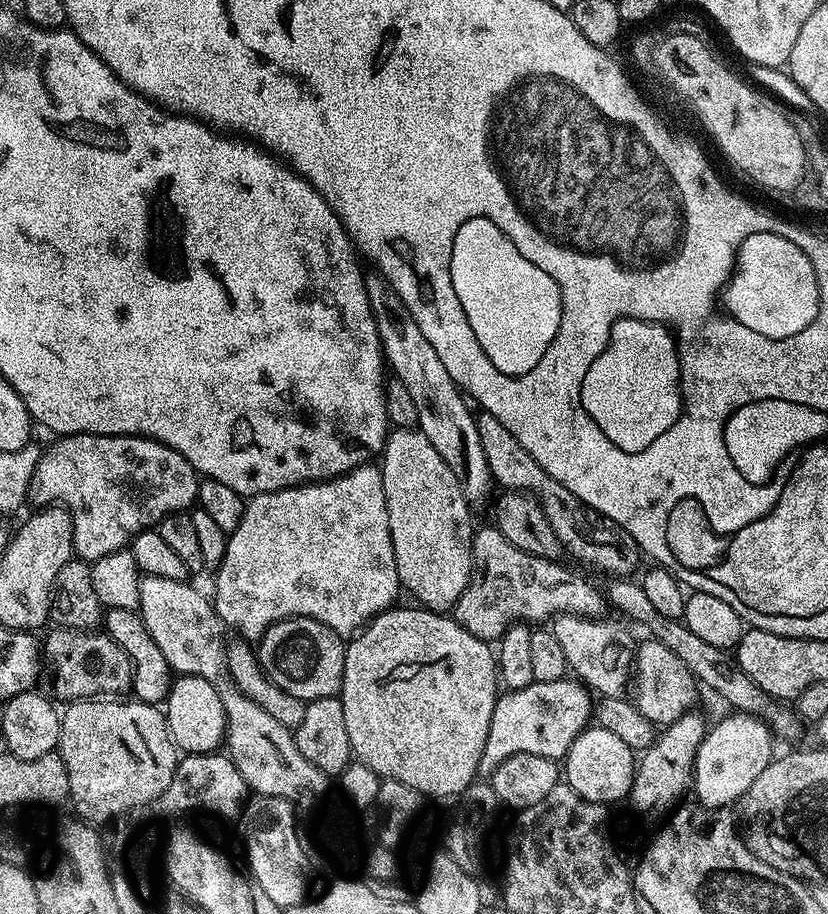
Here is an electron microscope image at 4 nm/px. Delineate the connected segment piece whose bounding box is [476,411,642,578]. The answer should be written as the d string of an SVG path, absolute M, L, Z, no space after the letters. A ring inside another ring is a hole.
M481 411L476 416L478 426L478 442L482 442L482 454L486 454L486 462L492 471L493 481L506 490L517 490L532 493L540 501L540 509L546 514L554 534L559 538L565 553L569 552L576 560L597 568L600 572L609 572L612 578L628 578L633 575L632 571L642 561L640 547L634 542L634 538L622 526L613 524L604 516L599 516L593 508L586 508L580 499L562 482L550 478L530 454L526 454L522 442L494 418L494 414Z

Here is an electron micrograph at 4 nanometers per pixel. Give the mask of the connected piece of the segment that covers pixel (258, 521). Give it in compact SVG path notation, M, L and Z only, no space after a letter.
M365 462L342 476L334 476L319 482L295 484L292 488L283 488L273 492L263 492L251 497L245 503L242 522L230 533L227 533L228 545L226 554L222 558L219 568L215 569L216 596L214 605L222 625L236 631L240 638L259 638L271 624L278 620L285 620L291 616L309 616L334 630L342 638L351 638L373 620L379 612L384 612L397 603L396 595L402 592L398 570L394 562L394 542L390 538L390 518L386 514L386 494L382 490L382 474L375 463Z

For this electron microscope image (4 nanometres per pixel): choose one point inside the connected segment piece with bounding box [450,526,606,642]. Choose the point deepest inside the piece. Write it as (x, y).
(508, 585)

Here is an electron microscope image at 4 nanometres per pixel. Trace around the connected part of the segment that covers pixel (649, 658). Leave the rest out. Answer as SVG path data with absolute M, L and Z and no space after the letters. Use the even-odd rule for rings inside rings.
M648 638L634 652L634 692L635 688L636 709L654 726L663 726L674 722L683 712L693 707L692 695L698 689L698 681L682 662L682 658L674 654L674 650L666 650L660 640Z

